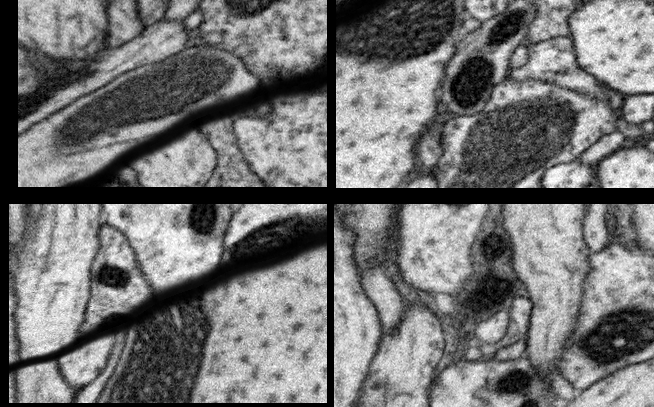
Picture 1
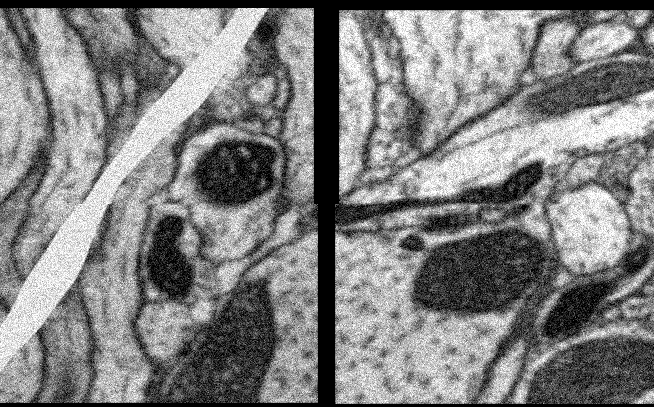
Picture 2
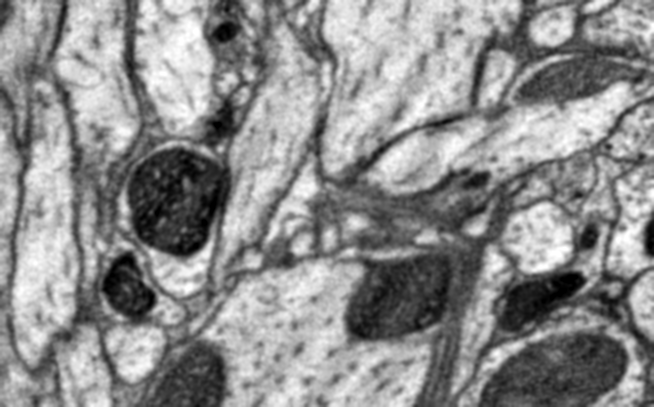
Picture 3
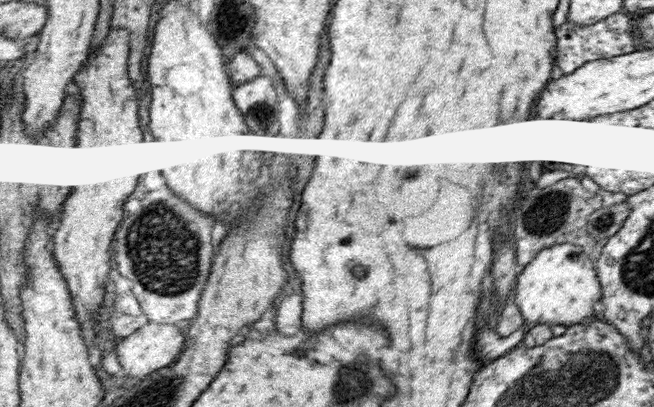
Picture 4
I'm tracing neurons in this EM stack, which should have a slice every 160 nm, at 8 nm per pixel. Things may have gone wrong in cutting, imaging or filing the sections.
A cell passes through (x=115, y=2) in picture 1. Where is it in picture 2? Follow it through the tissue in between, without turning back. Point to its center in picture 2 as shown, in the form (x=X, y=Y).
(x=551, y=62)

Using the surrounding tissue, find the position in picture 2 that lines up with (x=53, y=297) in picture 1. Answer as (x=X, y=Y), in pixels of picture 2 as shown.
(x=111, y=244)

